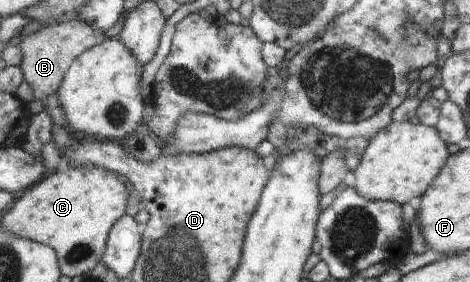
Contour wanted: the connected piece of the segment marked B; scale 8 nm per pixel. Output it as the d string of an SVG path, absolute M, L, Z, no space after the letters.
M81 20L49 23L46 27L23 37L23 40L18 43L23 51L23 61L18 66L22 68L23 79L33 89L35 99L45 99L49 98L51 94L56 94L59 87L62 87L63 79L73 65L74 59L105 40L103 31L95 31L91 25L87 25L85 21Z

